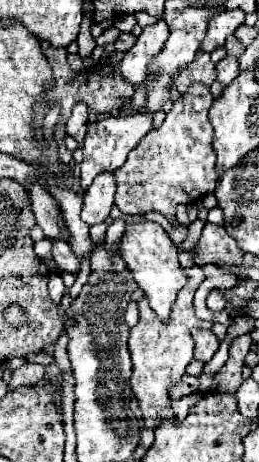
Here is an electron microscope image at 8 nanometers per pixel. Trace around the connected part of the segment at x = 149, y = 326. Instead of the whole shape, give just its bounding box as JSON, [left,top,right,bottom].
[128,269,211,429]

